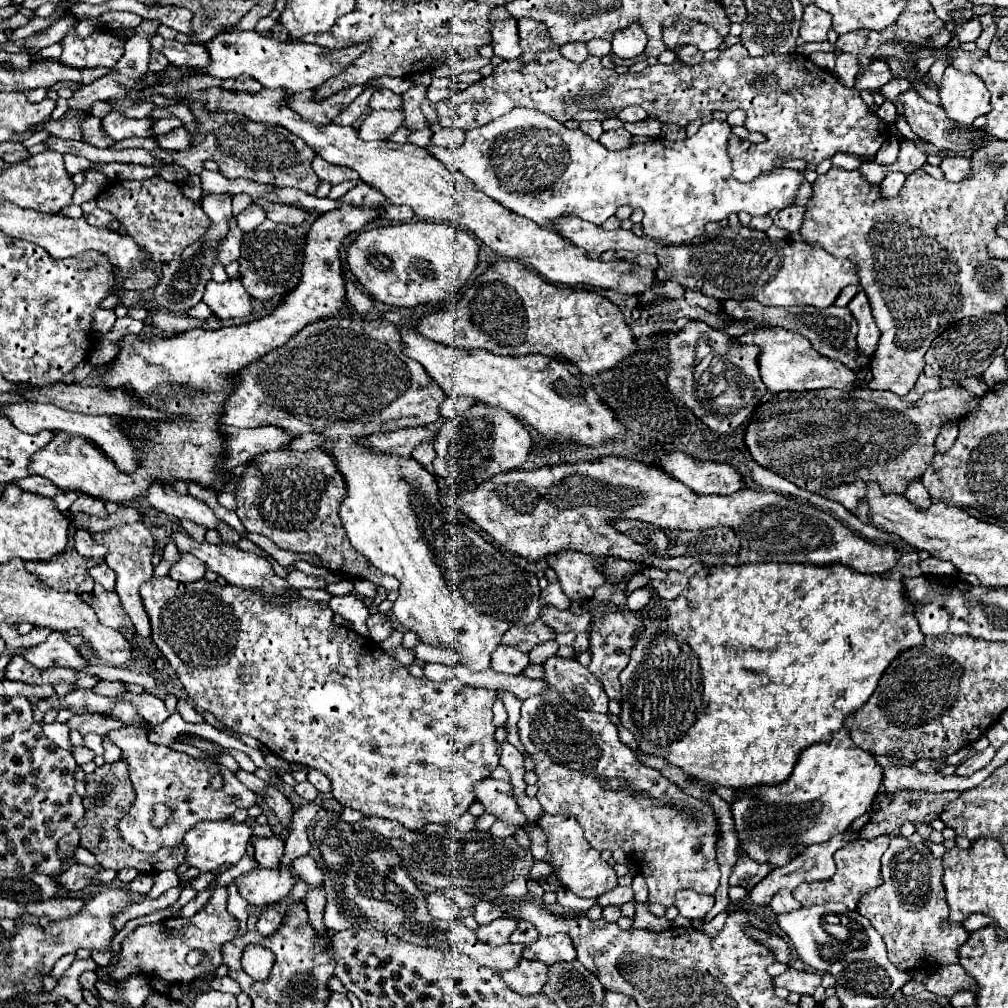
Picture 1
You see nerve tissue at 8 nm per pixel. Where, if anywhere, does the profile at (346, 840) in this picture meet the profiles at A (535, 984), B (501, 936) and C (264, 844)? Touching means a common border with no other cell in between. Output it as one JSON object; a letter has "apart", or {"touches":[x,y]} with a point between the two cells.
{"A":{"touches":[511,968]},"B":{"touches":[488,943]},"C":"apart"}

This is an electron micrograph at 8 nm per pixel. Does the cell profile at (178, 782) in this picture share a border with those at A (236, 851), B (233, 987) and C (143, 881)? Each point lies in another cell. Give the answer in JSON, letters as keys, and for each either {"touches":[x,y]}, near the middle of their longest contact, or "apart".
{"A":{"touches":[203,821]},"B":"apart","C":"apart"}

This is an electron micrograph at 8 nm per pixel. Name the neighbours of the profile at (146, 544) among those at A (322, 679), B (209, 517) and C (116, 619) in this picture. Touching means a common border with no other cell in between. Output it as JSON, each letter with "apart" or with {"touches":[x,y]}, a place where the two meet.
{"A":{"touches":[144,607]},"B":"apart","C":{"touches":[124,610]}}

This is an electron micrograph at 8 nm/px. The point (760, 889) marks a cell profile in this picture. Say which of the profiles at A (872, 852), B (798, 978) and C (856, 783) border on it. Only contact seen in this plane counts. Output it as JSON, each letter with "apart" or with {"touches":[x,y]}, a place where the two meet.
{"A":{"touches":[835,866]},"B":"apart","C":{"touches":[827,840]}}

